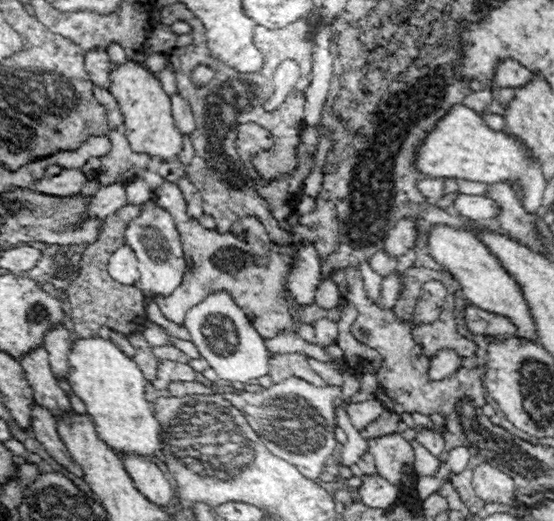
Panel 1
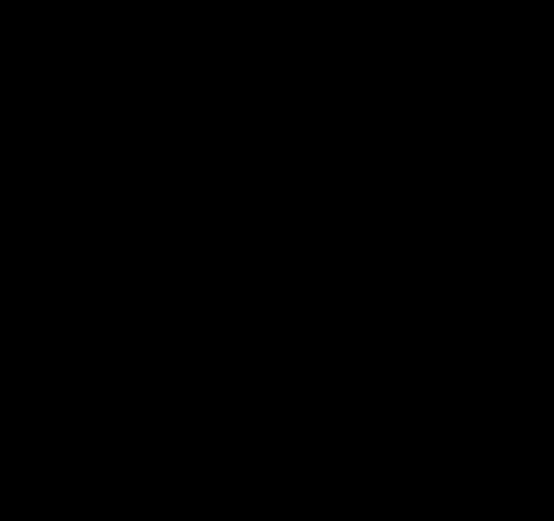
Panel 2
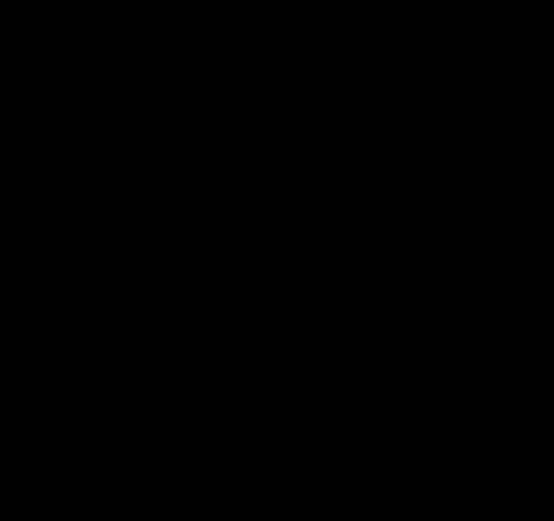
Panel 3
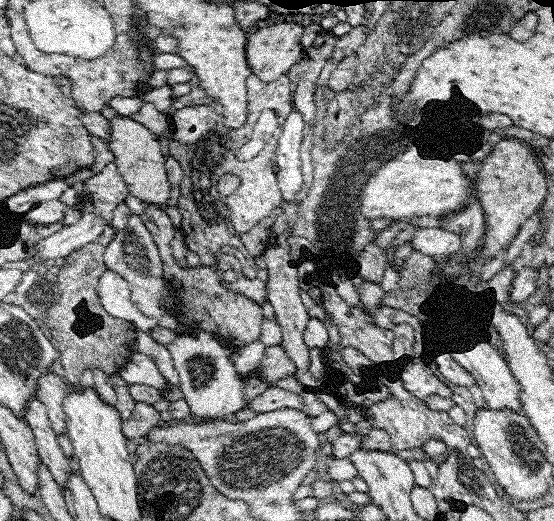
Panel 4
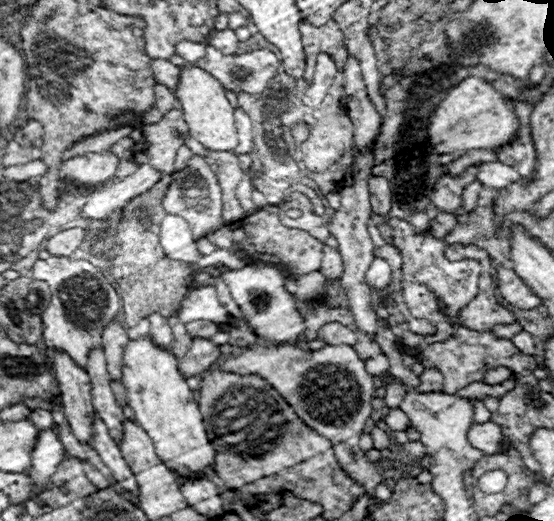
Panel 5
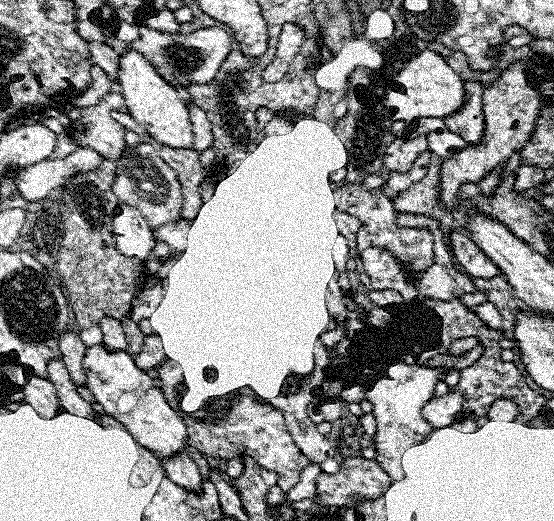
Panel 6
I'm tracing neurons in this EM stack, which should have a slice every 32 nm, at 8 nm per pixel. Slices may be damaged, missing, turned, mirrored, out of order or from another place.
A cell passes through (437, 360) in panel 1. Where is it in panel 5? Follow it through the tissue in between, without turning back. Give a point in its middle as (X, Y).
(504, 332)

